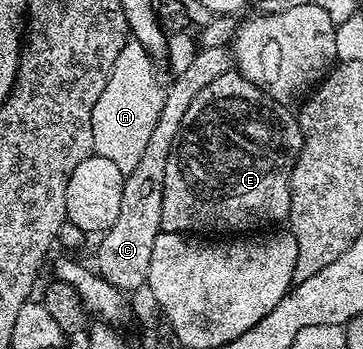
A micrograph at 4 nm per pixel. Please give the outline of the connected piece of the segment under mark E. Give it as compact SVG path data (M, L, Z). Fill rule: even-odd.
M235 69L222 73L210 85L206 85L190 102L182 120L182 142L178 154L166 169L161 231L248 233L253 229L267 228L272 225L267 223L275 219L287 220L290 177L296 158L304 147L300 120L292 110L291 106L274 101L274 97L267 95L261 87L254 85Z

